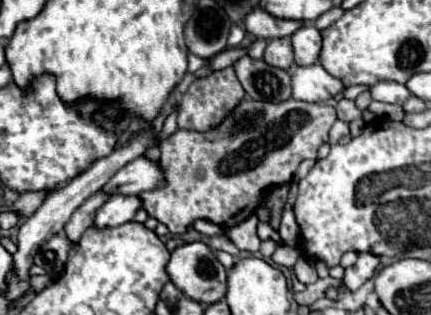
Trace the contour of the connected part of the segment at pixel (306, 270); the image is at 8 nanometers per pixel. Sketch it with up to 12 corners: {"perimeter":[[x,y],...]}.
{"perimeter":[[304,259],[296,261],[294,273],[304,285],[316,283],[314,263]]}

